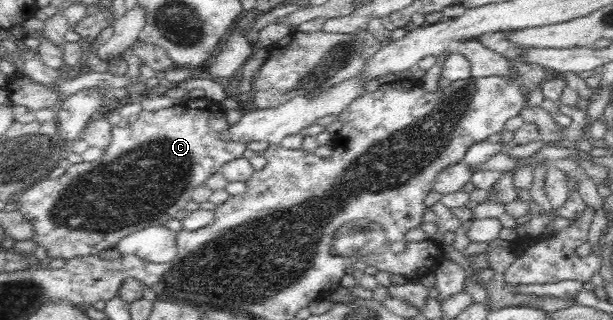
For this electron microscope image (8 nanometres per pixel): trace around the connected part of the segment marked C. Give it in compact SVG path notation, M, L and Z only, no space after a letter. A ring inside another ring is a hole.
M205 97L183 101L183 103L176 104L173 107L164 107L164 109L158 109L158 111L154 112L143 110L137 121L130 122L124 127L118 125L112 126L112 129L110 129L110 141L108 141L108 147L97 161L83 161L76 165L70 165L67 170L61 171L60 175L57 177L51 176L34 184L33 187L28 188L28 191L25 191L18 197L16 201L16 209L20 214L22 214L22 217L24 217L26 221L32 224L32 237L30 240L36 242L38 247L42 247L47 255L52 257L52 260L60 259L64 260L64 263L66 263L68 260L74 258L88 256L100 257L104 251L114 249L115 247L117 248L120 240L132 235L132 233L136 233L138 230L144 229L148 226L165 226L170 219L174 217L180 218L181 215L186 212L186 206L190 203L192 192L195 188L204 184L208 177L220 171L226 163L242 157L242 153L244 153L246 149L244 146L245 143L227 137L230 123L226 120L226 112L227 111L222 107L221 103L212 101Z

